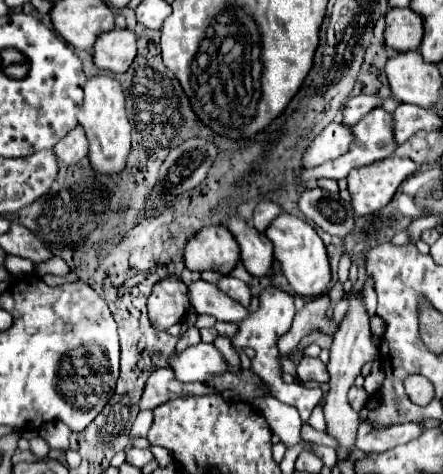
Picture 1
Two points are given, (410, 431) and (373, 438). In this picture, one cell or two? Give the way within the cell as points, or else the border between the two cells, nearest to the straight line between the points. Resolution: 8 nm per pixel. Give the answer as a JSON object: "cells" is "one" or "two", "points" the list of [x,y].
{"cells":"one","points":[[399,439]]}

